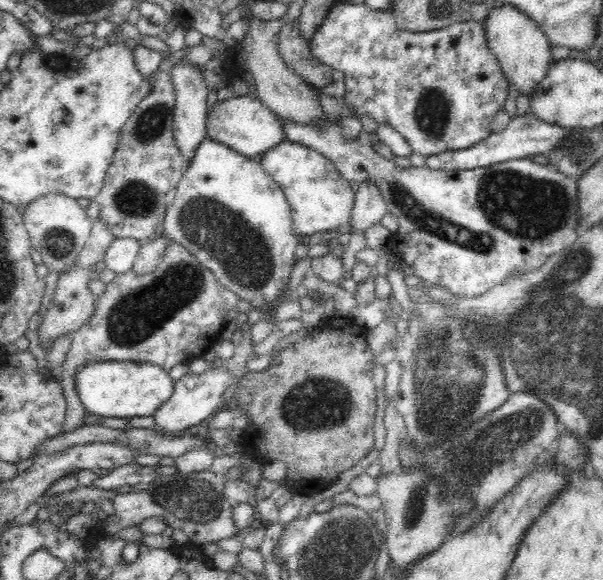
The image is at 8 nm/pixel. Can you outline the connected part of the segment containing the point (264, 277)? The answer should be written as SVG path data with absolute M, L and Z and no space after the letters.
M209 138L203 139L196 148L179 181L175 200L166 210L161 234L192 253L214 274L221 286L241 299L250 300L254 307L266 306L286 290L299 245L292 226L290 206L280 186L264 173L258 161Z

